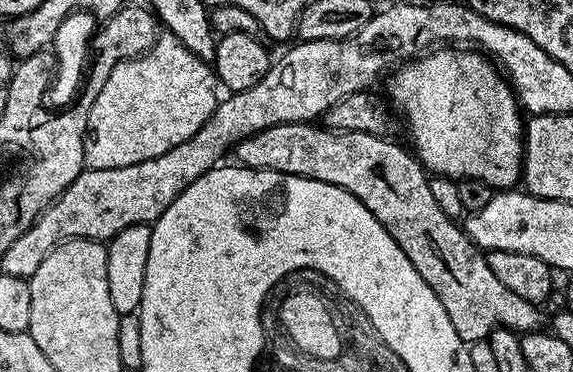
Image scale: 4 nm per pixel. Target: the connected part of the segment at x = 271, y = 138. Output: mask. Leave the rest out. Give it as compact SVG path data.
M294 122L293 124L277 124L273 128L265 128L245 140L241 140L233 148L234 161L249 170L272 170L278 174L296 174L302 178L312 178L333 184L337 188L345 188L389 232L389 236L409 256L409 264L417 268L421 280L433 288L437 300L441 300L441 308L453 320L453 328L457 328L460 343L470 344L482 342L497 328L504 326L516 332L530 332L540 329L544 325L545 314L536 303L521 300L497 276L487 263L487 254L480 250L470 238L467 237L464 227L457 224L456 219L445 216L441 212L437 200L433 197L429 184L429 174L422 162L406 145L398 146L390 142L390 137L365 132L345 132L344 130L329 130L319 124L309 122Z

